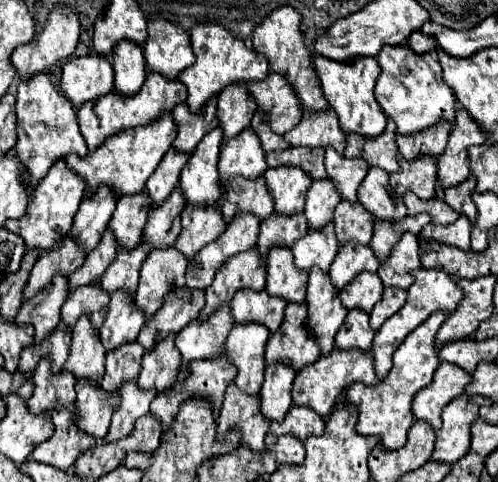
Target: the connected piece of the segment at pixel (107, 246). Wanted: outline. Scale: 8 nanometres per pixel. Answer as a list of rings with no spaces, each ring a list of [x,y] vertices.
[[[106,231],[104,237],[100,239],[100,245],[96,245],[96,249],[92,253],[88,253],[84,265],[80,269],[76,269],[76,273],[70,275],[70,291],[80,285],[98,281],[104,275],[104,271],[108,269],[108,265],[114,261],[116,251],[118,251],[116,241],[112,241],[112,235]]]

